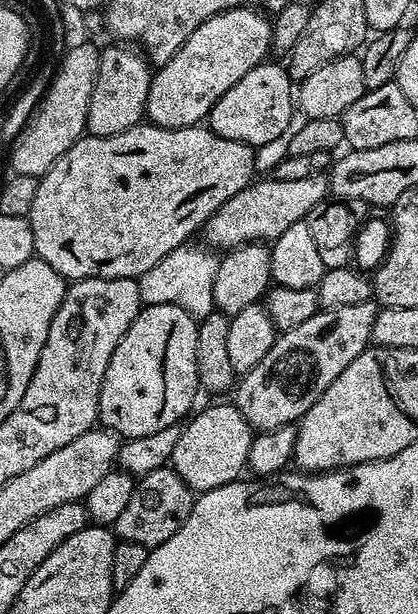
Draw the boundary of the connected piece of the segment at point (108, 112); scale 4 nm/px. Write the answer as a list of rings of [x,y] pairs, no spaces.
[[[113,46],[117,47],[104,48],[101,51],[99,73],[95,77],[95,89],[91,93],[91,105],[87,105],[85,130],[98,137],[123,133],[123,129],[131,129],[146,118],[147,95],[153,80],[151,64],[136,46]]]

